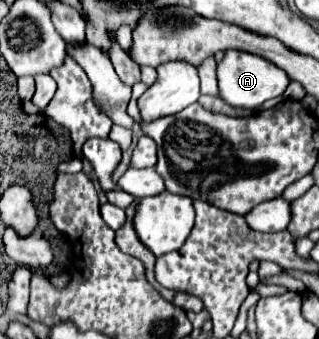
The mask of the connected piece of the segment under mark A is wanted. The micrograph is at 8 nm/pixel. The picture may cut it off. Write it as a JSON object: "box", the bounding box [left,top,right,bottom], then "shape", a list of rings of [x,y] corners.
{"box":[217,50,291,110],"shape":[[[239,50],[225,52],[225,58],[217,66],[217,80],[219,80],[219,96],[231,106],[247,110],[253,110],[263,102],[281,96],[291,82],[289,76],[279,66],[271,64],[261,56],[253,56],[249,52],[239,52]]]}

